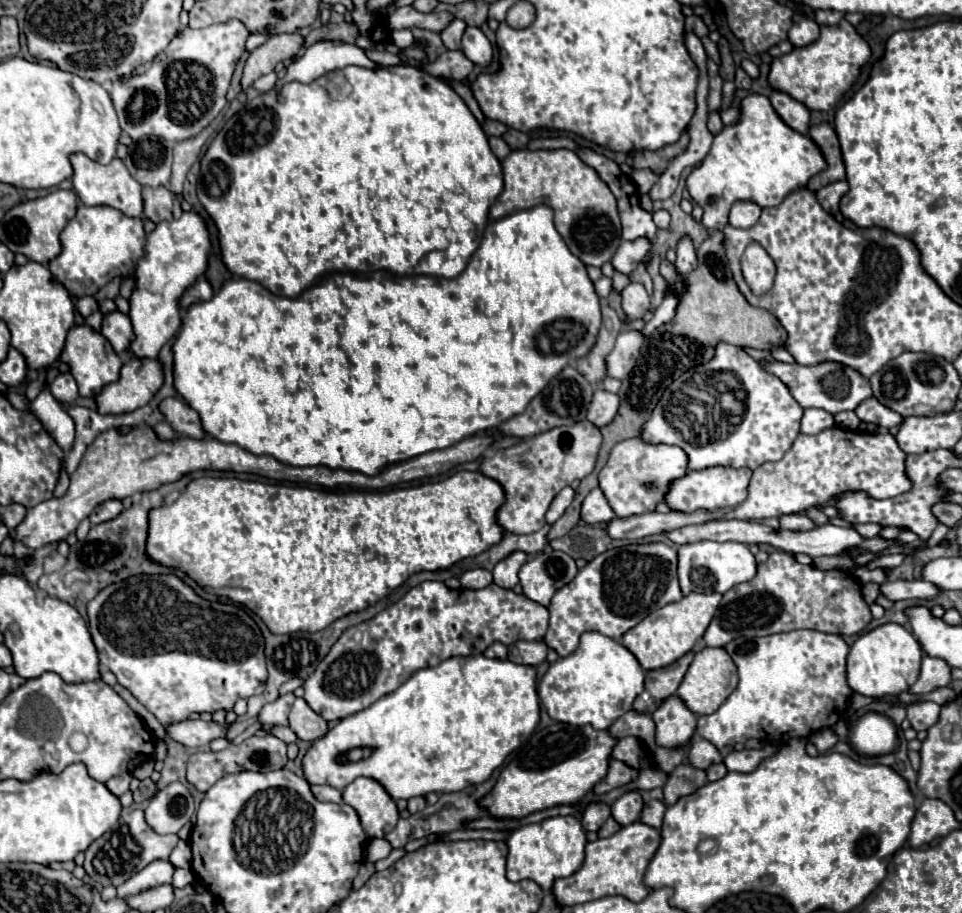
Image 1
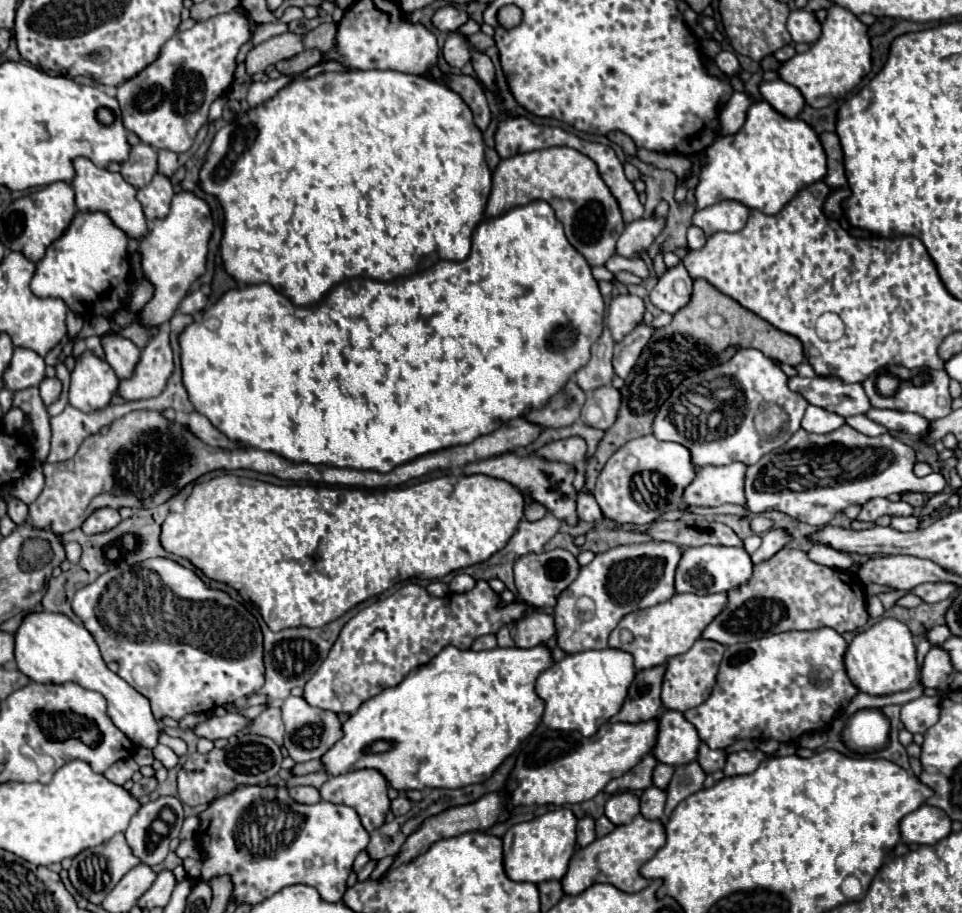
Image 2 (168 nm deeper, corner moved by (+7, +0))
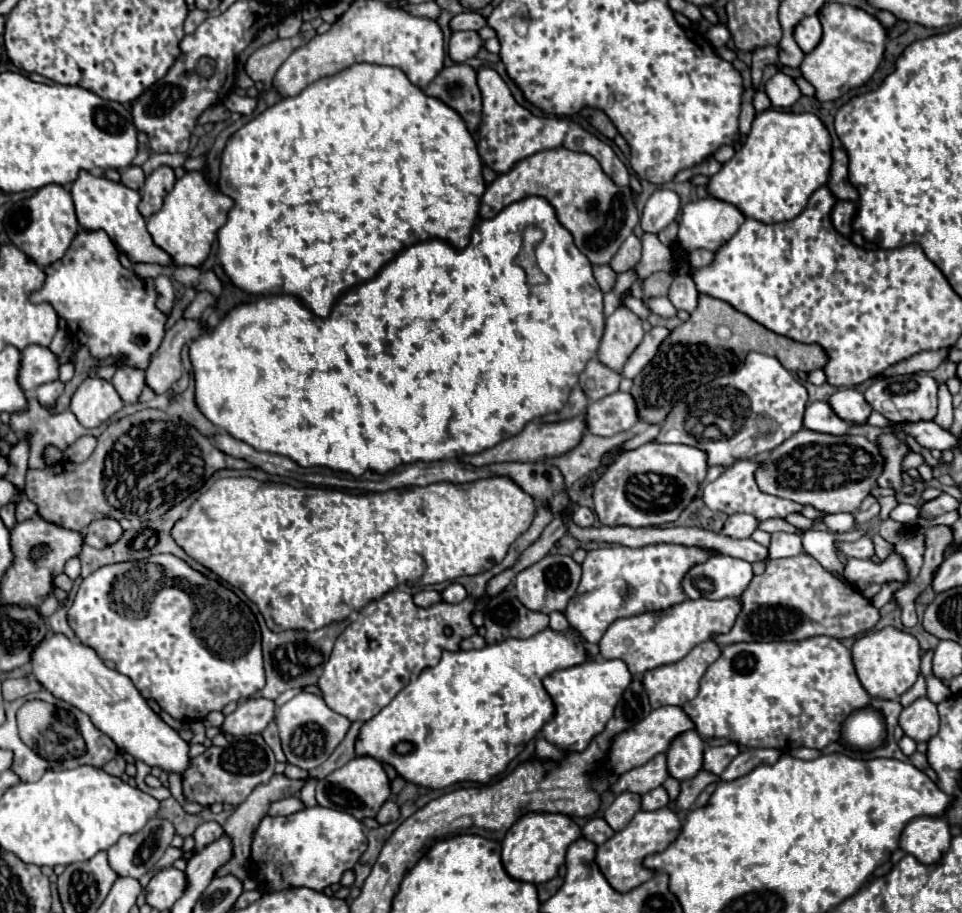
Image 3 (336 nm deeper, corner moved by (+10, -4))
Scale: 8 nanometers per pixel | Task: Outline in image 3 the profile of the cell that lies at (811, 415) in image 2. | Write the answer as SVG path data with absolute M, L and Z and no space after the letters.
M813 401L805 409L803 427L817 431L817 433L829 433L829 435L845 435L849 429L849 423L843 421L833 413L833 409L827 405L827 401Z

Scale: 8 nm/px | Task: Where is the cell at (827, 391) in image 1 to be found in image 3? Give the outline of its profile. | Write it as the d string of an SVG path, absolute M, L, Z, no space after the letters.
M841 389L831 397L831 409L847 423L865 423L871 415L871 405L857 389Z

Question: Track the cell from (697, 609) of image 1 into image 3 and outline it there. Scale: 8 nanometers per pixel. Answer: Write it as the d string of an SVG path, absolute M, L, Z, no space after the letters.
M685 599L659 613L643 613L615 621L599 641L599 651L605 659L621 659L629 667L633 677L641 677L645 671L675 663L683 659L695 645L713 639L715 635L729 633L739 615L741 599Z

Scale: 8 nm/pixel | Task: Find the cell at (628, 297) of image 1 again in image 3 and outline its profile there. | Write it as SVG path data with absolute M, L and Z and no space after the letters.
M625 305L617 307L611 317L605 321L605 333L599 345L599 361L609 369L621 373L627 357L635 351L639 341L643 341L641 319L629 311Z

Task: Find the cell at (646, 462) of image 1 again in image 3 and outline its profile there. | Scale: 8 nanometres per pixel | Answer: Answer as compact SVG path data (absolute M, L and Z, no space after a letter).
M647 443L627 451L611 463L593 487L595 513L607 527L651 527L673 523L695 499L707 475L707 453L691 445Z

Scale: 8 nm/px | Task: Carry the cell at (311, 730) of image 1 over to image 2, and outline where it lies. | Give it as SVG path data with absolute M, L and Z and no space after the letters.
M286 697L282 701L282 721L286 725L286 735L284 735L284 747L288 749L288 755L296 761L310 761L310 759L320 759L342 735L338 733L338 717L332 711L322 711L318 707L312 707L304 701L304 697Z

